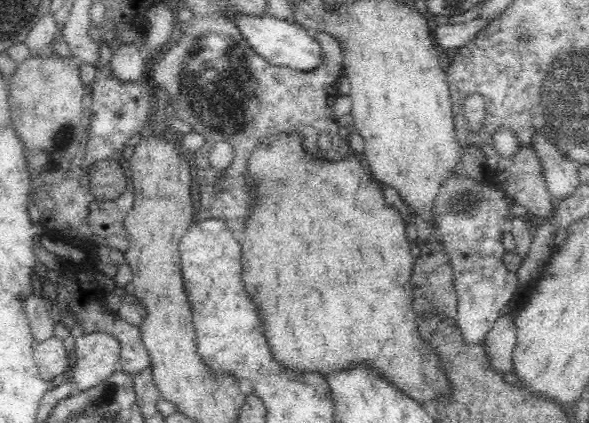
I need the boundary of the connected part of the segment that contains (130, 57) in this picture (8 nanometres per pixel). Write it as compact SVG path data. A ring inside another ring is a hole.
M122 43L110 58L110 68L117 79L131 85L143 78L144 58L138 45Z

